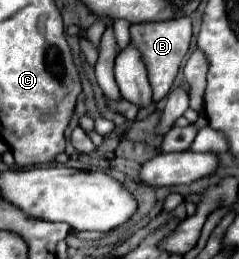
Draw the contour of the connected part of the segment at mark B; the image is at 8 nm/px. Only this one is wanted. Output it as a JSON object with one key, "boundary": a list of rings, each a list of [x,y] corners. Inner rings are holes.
{"boundary":[[[181,17],[181,19],[171,19],[171,21],[161,21],[161,23],[141,23],[141,25],[131,25],[131,45],[137,45],[137,51],[141,53],[147,73],[149,73],[149,83],[153,87],[153,101],[161,101],[167,97],[171,91],[171,85],[175,81],[175,75],[179,71],[179,65],[189,49],[191,43],[191,19]]]}

